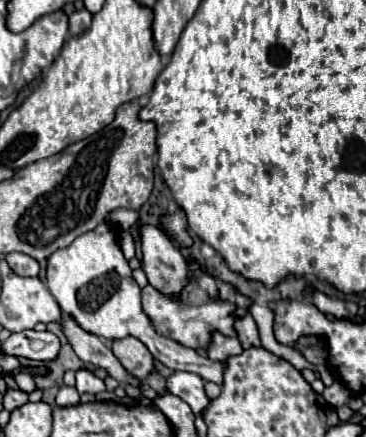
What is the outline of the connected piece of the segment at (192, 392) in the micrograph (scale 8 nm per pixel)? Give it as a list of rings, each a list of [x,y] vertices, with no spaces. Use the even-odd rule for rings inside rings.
[[[176,371],[172,377],[168,377],[168,393],[184,399],[196,417],[202,417],[206,405],[210,405],[210,399],[204,393],[204,379],[196,373]]]

